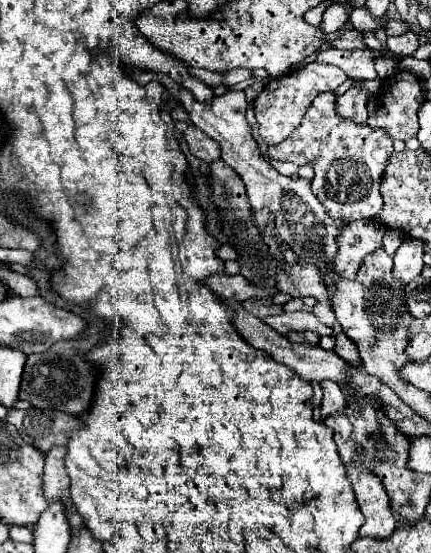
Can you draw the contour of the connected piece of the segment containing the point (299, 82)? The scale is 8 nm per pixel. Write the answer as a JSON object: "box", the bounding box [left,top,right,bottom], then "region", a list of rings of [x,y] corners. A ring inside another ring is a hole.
{"box":[254,62,346,144],"region":[[[312,62],[304,68],[296,68],[294,72],[278,78],[278,80],[270,80],[264,86],[264,90],[260,92],[260,96],[256,96],[256,100],[254,100],[254,112],[256,112],[256,120],[260,124],[262,138],[268,144],[278,144],[278,142],[282,142],[282,138],[288,138],[290,132],[300,126],[300,120],[302,120],[306,108],[312,104],[312,100],[320,92],[334,92],[344,80],[346,80],[344,70],[332,68],[328,64],[318,64],[318,62]]]}

